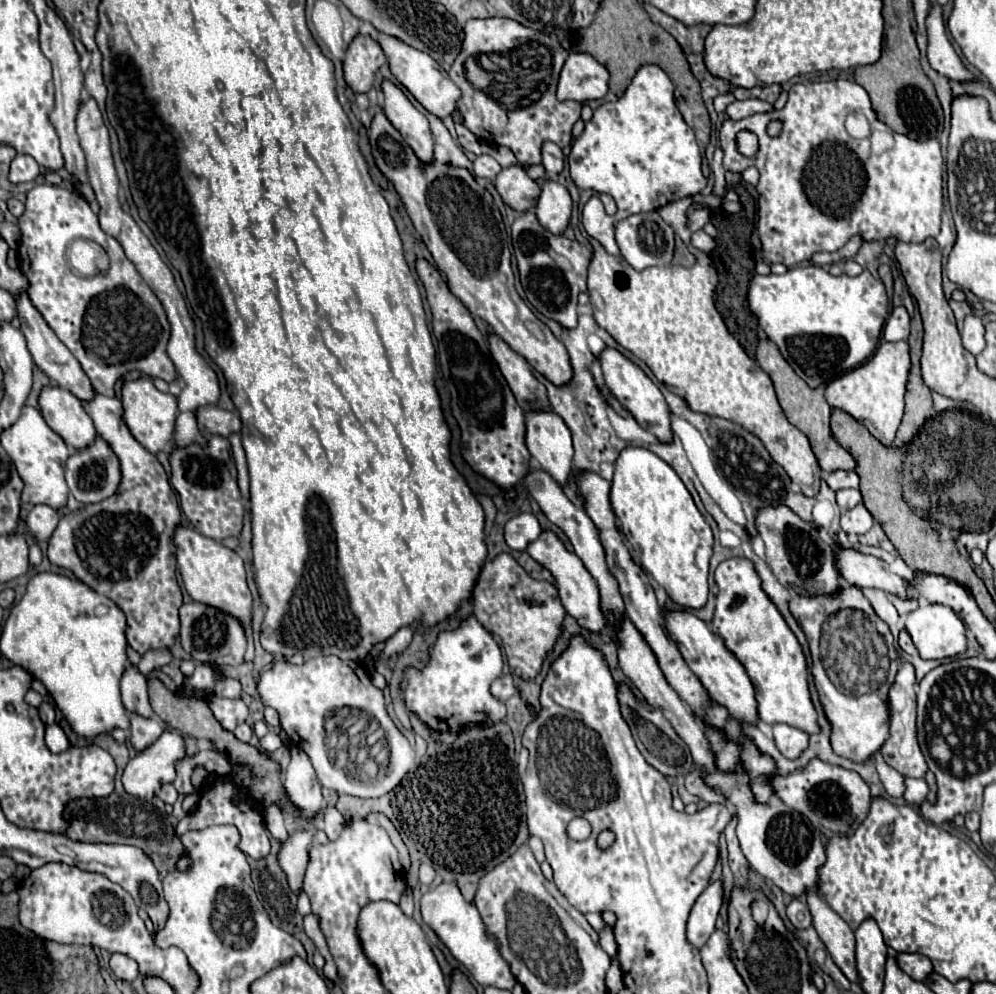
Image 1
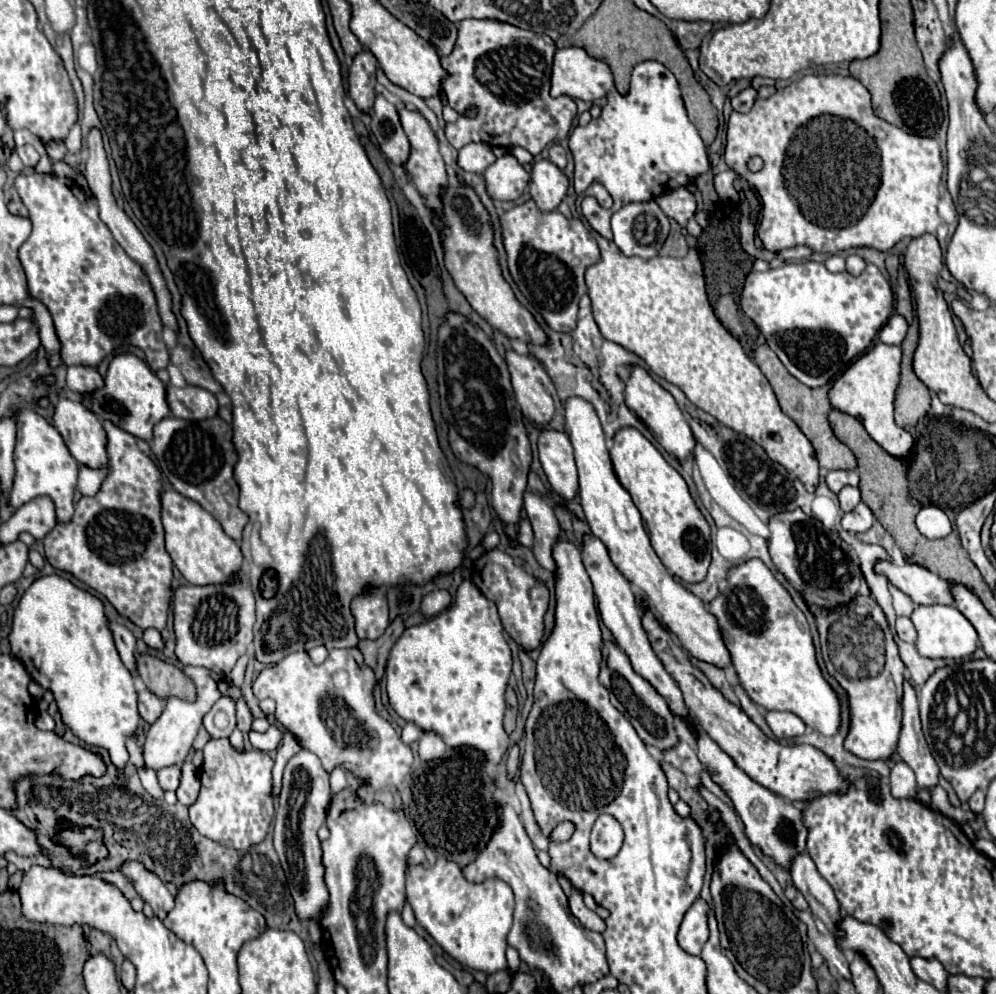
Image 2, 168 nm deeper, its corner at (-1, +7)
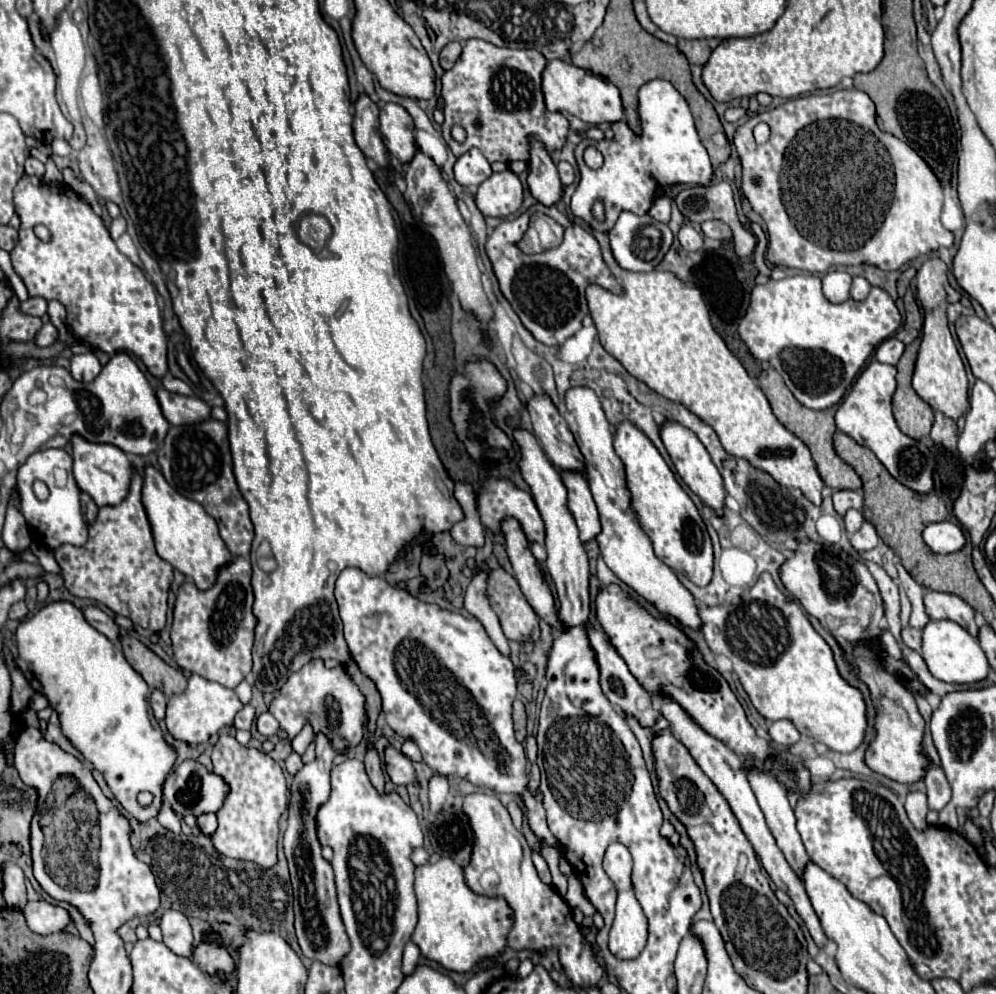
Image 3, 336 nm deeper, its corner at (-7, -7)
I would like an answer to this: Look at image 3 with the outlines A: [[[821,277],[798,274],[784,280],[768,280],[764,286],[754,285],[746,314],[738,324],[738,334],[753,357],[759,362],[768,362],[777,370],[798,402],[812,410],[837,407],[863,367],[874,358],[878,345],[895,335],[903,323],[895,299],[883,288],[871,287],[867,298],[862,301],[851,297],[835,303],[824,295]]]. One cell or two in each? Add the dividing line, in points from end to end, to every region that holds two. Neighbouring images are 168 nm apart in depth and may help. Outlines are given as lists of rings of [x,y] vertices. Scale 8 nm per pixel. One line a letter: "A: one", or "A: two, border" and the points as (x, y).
A: one

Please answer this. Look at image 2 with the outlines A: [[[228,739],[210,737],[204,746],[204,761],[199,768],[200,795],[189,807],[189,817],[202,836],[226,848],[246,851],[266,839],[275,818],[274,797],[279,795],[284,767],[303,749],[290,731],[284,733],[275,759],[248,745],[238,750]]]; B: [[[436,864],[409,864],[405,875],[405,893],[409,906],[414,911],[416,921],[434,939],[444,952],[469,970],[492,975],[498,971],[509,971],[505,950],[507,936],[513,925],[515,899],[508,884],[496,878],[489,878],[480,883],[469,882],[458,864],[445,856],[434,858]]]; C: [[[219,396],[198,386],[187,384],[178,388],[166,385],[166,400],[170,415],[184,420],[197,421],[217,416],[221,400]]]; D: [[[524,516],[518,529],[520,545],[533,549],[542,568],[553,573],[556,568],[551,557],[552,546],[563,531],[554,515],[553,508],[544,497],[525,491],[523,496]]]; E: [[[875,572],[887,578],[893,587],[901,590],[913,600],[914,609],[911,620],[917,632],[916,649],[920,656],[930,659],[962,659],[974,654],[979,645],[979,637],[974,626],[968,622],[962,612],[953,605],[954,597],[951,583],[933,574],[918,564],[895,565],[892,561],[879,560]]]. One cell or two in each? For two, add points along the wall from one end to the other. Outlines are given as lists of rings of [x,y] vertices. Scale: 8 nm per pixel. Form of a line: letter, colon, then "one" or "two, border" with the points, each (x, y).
A: two, border (275, 759), (271, 769), (272, 791), (275, 794)
B: one
C: one
D: two, border (525, 517), (532, 528), (533, 548)
E: two, border (952, 605), (934, 603), (917, 604), (914, 606)

